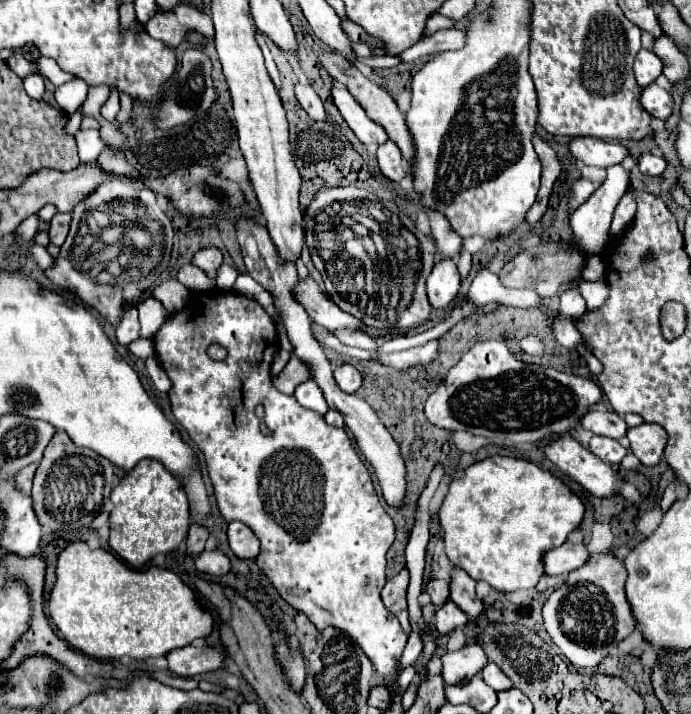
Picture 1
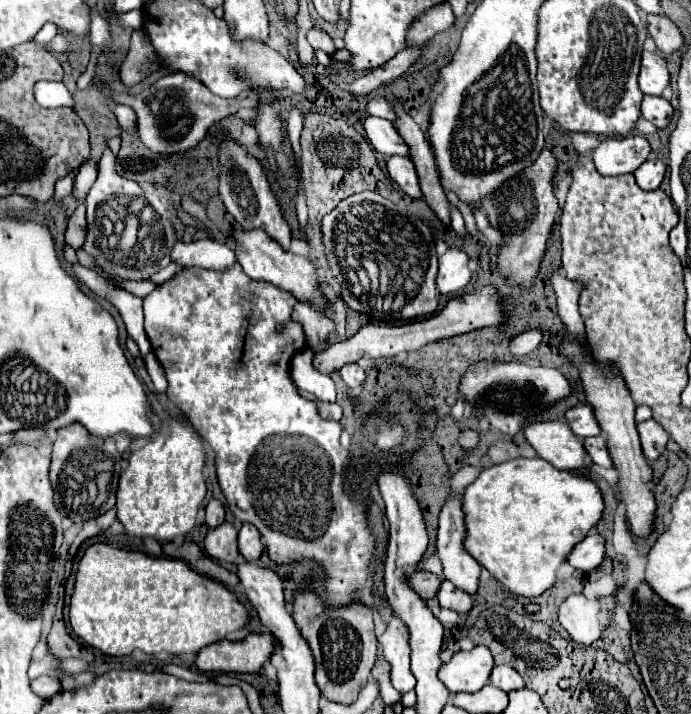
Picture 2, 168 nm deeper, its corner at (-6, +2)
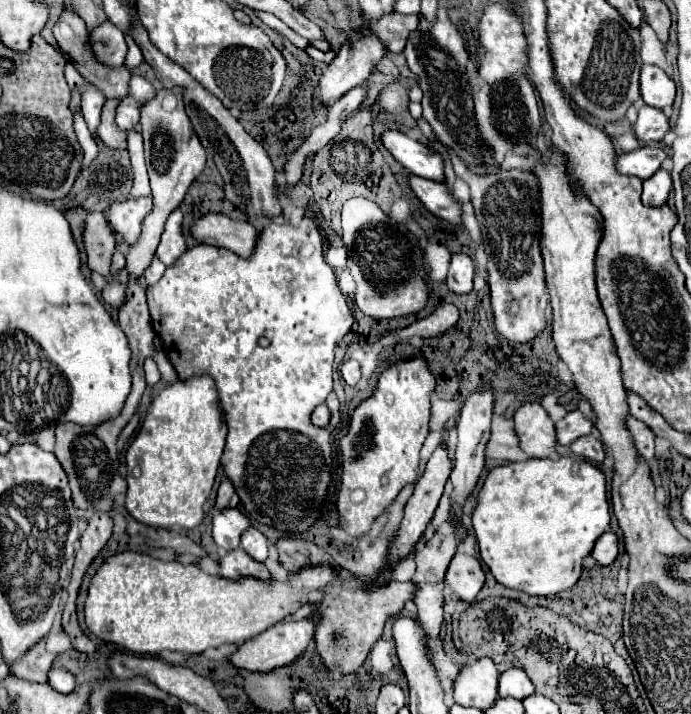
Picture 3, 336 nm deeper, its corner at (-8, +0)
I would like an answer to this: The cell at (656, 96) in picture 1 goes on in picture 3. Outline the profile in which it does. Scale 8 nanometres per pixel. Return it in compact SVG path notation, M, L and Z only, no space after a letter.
M642 106L638 110L638 120L634 122L634 134L640 142L640 146L660 142L668 128L670 128L668 118L664 116L662 110L650 108L650 106Z

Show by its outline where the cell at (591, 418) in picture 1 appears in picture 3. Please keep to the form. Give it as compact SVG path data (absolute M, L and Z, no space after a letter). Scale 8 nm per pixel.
M580 410L568 412L554 426L556 426L556 432L558 432L558 444L562 444L562 446L568 446L576 438L592 432L592 422L588 422Z

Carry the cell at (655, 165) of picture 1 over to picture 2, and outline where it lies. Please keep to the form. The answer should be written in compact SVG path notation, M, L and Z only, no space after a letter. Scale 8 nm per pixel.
M650 158L644 164L640 164L640 168L636 168L634 176L640 188L644 190L654 190L660 186L660 182L664 180L666 174L666 164L658 158Z

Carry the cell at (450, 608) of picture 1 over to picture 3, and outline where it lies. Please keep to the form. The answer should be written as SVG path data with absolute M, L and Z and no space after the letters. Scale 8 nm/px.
M456 554L448 566L446 582L452 586L454 594L466 602L474 602L476 594L484 584L484 570L480 560L470 554Z

